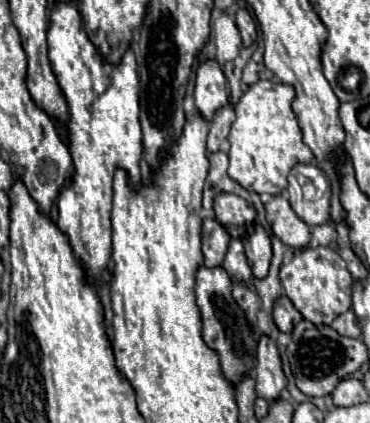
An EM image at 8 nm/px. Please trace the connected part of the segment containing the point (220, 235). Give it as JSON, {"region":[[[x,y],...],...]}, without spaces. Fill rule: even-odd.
{"region":[[[215,218],[203,220],[203,256],[207,268],[223,264],[229,240],[231,240],[229,232]]]}

